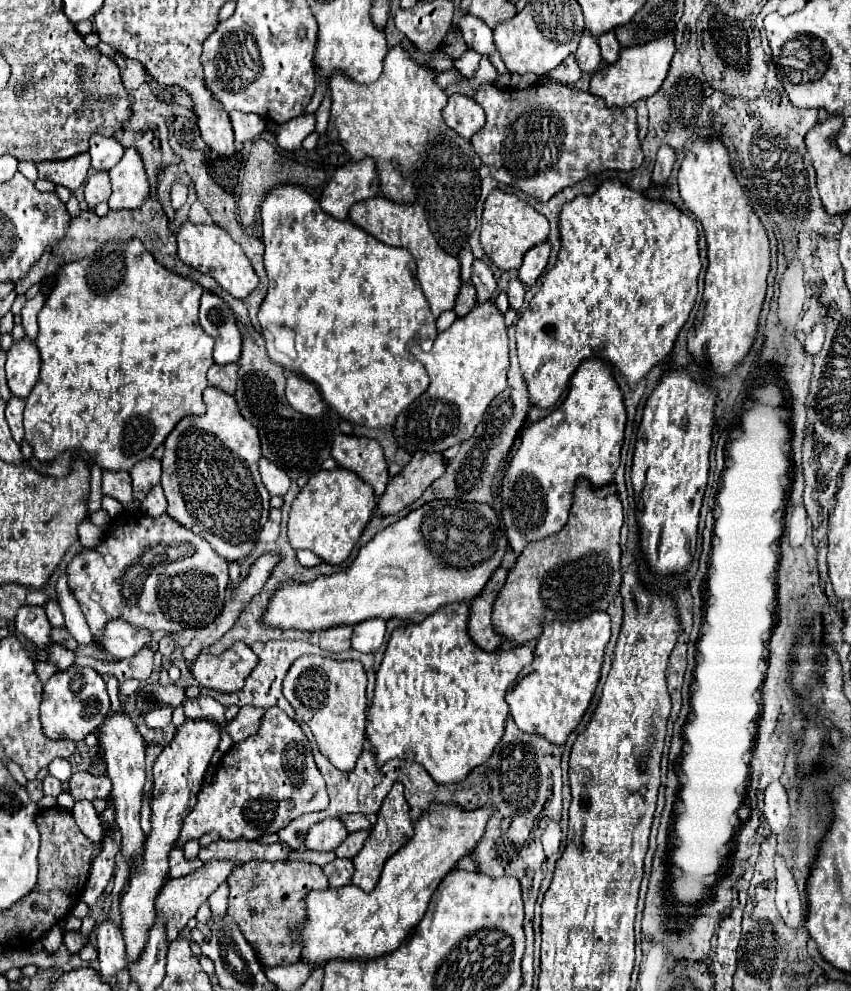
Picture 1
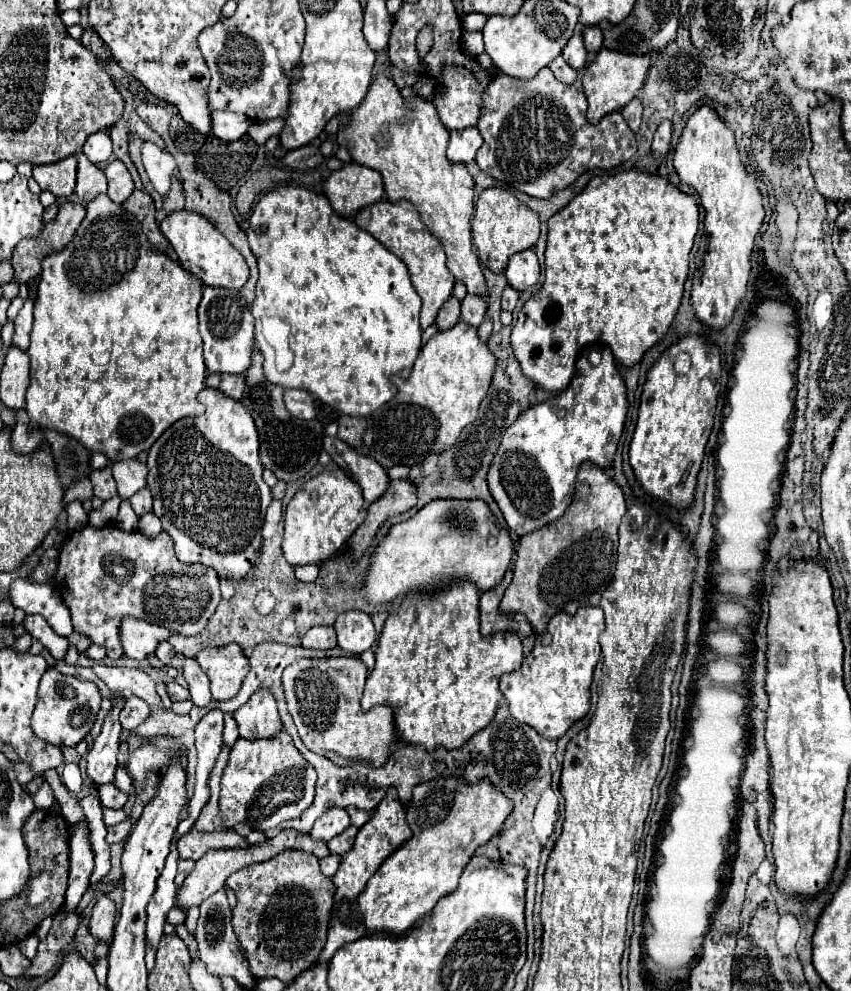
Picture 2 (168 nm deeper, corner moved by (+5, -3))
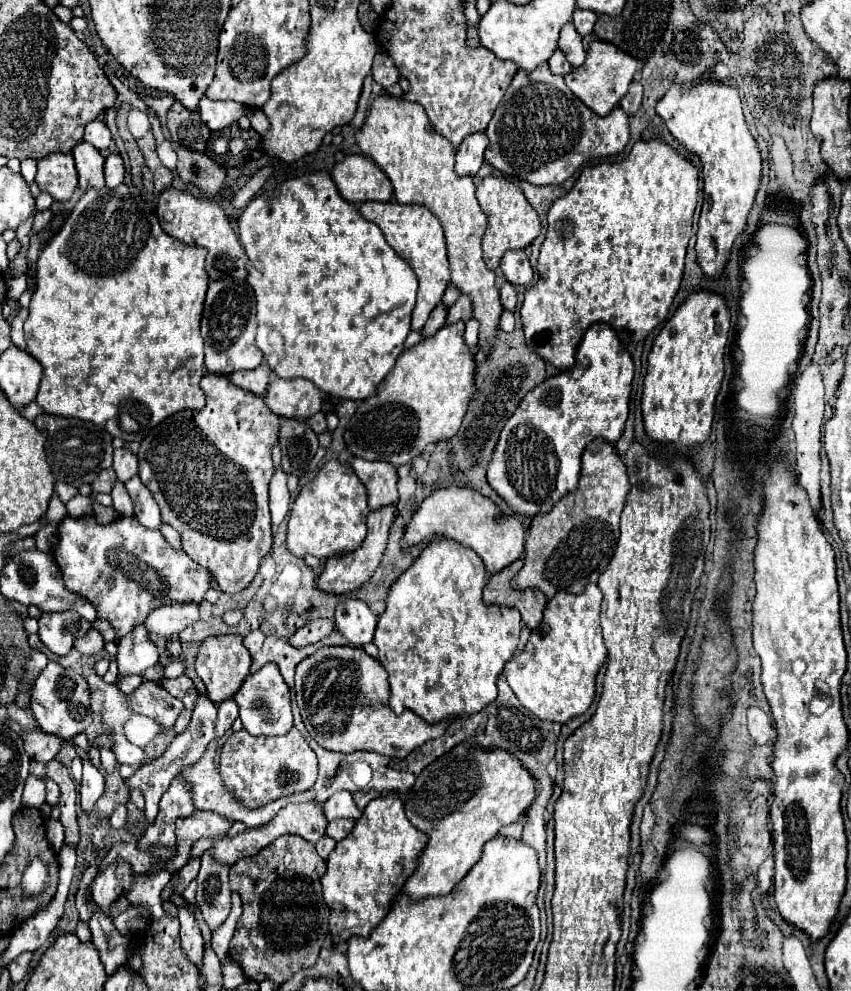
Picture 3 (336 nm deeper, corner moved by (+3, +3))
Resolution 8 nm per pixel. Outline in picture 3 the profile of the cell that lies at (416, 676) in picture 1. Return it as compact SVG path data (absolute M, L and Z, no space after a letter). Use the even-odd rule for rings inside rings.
M437 539L427 545L417 561L399 577L387 595L387 609L377 621L373 643L379 649L379 663L389 675L391 707L413 711L427 723L449 719L467 719L479 713L497 697L497 679L503 665L515 655L521 631L521 615L517 609L485 605L481 593L487 583L485 565L473 549Z

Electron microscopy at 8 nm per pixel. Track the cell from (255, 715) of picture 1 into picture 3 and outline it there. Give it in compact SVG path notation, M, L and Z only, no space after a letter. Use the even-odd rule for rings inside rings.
M267 663L257 673L249 675L233 699L239 705L239 719L251 735L285 735L293 727L289 687L275 663Z

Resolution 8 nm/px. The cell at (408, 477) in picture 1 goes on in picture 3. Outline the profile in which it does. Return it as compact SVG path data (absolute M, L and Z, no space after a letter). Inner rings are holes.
M395 503L371 511L367 515L367 537L363 539L363 543L357 549L345 553L345 555L329 557L325 561L325 571L319 575L319 589L339 595L339 593L349 593L349 591L355 591L357 587L361 587L361 583L365 583L375 573L375 569L377 569L379 561L381 561L381 555L383 555L385 545L387 545L389 527L393 523L395 513L397 513L397 505Z

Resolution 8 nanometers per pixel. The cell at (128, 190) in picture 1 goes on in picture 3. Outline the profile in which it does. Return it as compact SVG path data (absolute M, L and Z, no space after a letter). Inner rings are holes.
M111 153L105 159L105 181L109 189L115 189L123 183L125 179L125 167L123 167L123 159L117 153Z

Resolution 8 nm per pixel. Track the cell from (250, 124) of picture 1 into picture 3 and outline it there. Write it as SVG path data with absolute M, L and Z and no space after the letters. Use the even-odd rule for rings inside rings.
M203 97L199 103L199 115L211 131L221 131L245 117L247 109L235 101L211 101Z

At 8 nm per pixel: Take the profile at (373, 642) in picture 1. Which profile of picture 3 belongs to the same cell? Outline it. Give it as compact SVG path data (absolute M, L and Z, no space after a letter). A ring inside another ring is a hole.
M347 599L335 609L337 631L355 647L373 641L377 617L367 603L359 599Z

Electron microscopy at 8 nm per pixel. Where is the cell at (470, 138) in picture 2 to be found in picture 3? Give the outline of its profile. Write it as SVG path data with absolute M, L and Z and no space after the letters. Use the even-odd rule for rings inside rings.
M485 133L467 135L463 139L463 143L457 147L455 173L457 175L477 175L477 171L483 163L485 147L487 147L487 135Z

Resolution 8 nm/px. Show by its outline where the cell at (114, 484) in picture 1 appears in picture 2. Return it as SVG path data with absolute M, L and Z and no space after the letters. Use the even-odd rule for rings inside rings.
M111 467L93 471L89 479L93 483L93 495L95 497L107 501L107 499L117 495L117 487L115 487L115 481L113 481L113 475L111 475Z

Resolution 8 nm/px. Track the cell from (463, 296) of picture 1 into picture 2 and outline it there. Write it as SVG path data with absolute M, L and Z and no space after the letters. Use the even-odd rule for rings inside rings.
M451 297L449 301L443 303L443 307L439 309L439 315L435 319L435 325L439 331L445 331L449 327L453 327L459 321L459 301L455 297Z

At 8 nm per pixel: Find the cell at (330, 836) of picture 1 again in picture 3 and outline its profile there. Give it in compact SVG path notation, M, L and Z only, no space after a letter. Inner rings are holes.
M341 791L335 793L325 805L323 805L323 813L327 821L335 821L335 819L359 819L361 811L355 807L353 797L349 791Z

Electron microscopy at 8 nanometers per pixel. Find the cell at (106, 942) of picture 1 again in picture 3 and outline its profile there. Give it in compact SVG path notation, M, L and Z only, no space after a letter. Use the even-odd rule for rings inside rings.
M115 865L97 873L91 891L93 891L93 899L95 899L97 907L105 909L105 907L111 907L115 903L115 899L123 893L123 887L115 877Z

